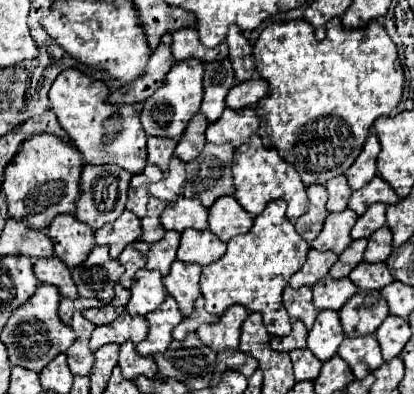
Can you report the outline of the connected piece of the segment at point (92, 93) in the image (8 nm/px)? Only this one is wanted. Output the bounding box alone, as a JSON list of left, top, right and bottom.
[49,68,147,174]

